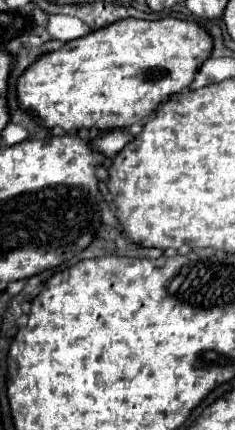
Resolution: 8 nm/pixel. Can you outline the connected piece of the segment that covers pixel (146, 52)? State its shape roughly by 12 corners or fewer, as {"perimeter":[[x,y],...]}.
{"perimeter":[[124,19],[42,55],[18,103],[46,129],[124,129],[188,91],[192,21]]}

